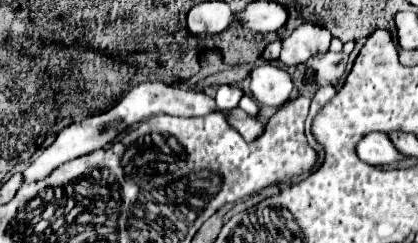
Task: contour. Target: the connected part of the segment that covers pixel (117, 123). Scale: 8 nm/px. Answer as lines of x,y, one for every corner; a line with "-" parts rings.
145,82
145,84
139,84
133,90
129,90
113,108
109,108
101,114
93,114
89,118
77,120
71,126
67,126
65,130
61,130
59,136
55,138
55,142
39,152
37,160
39,160
39,164
49,162
49,166
55,168
63,162
69,162
73,158
89,154
97,148
103,148
125,128
129,128
129,126
133,126
133,124
137,124
149,116
155,116
159,112
161,114
173,114
173,116
203,116
203,114
215,112
215,102
205,92
193,92
193,90
183,92
181,88
167,86
163,82

